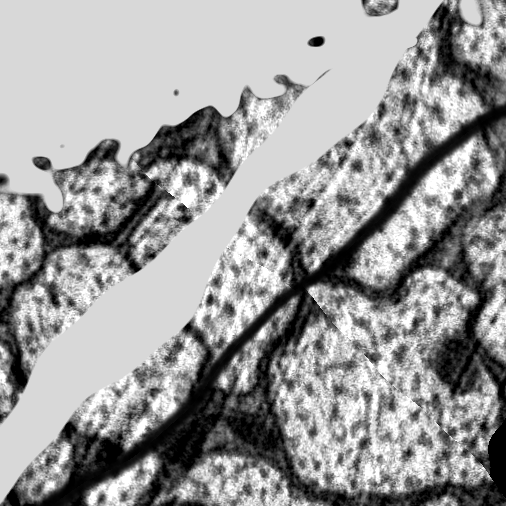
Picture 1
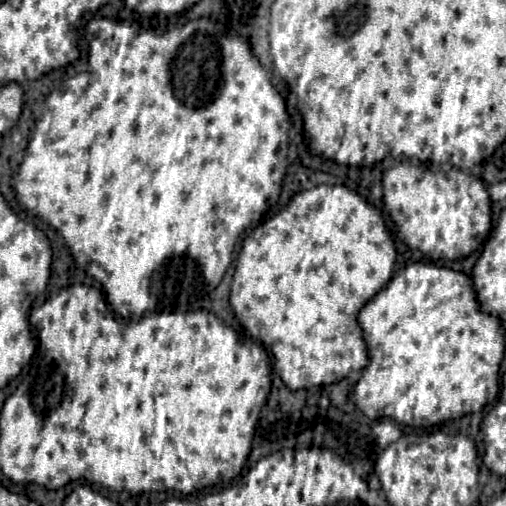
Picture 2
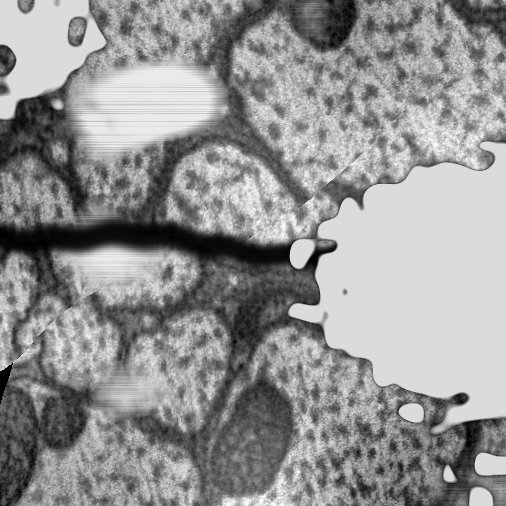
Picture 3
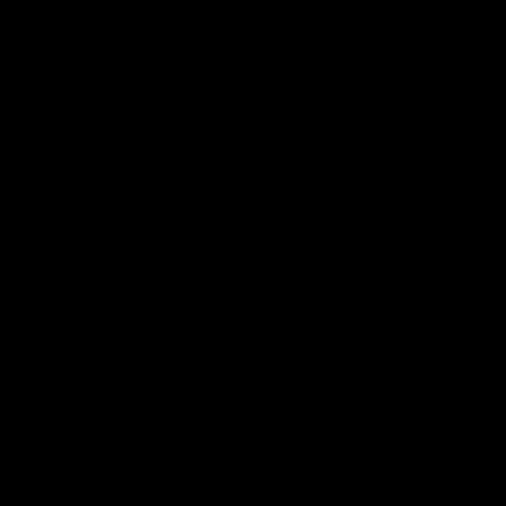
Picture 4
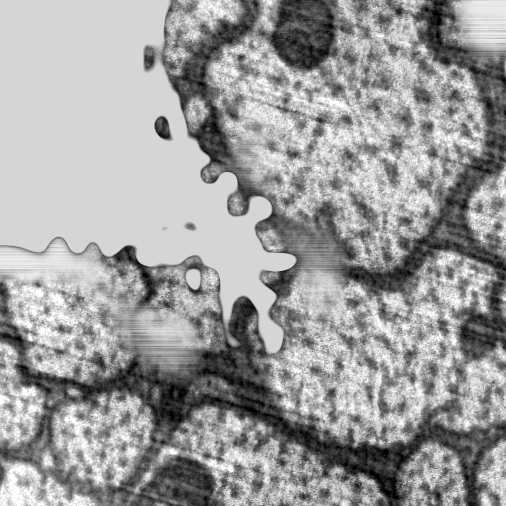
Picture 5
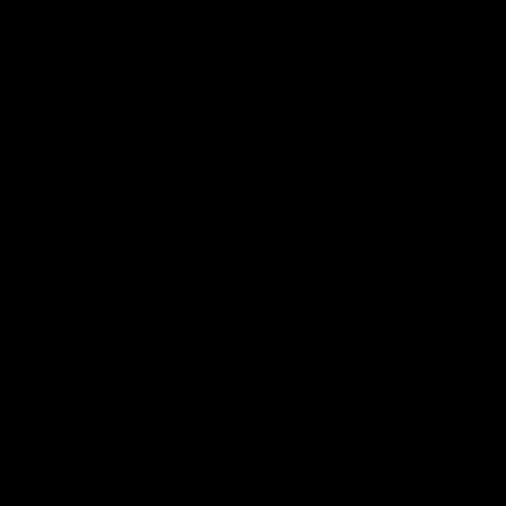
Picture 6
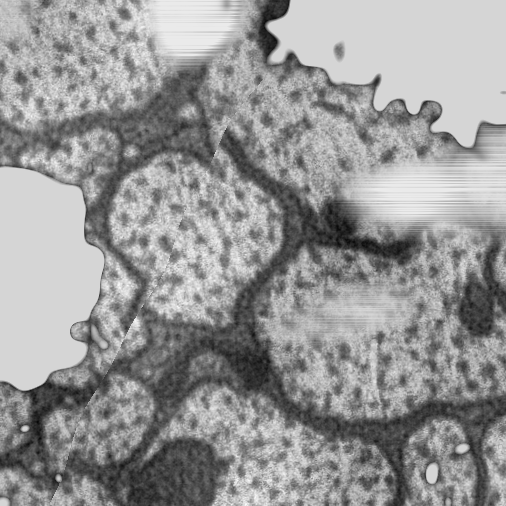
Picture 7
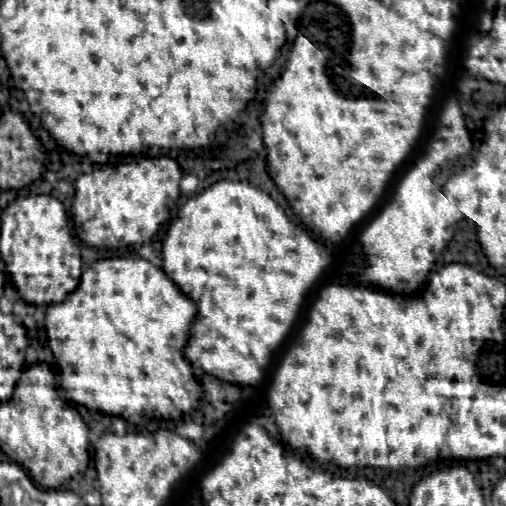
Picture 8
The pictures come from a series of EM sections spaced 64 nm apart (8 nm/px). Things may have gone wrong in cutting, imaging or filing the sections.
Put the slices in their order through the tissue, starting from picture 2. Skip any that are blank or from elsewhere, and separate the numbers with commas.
2, 1, 8, 7, 5, 3

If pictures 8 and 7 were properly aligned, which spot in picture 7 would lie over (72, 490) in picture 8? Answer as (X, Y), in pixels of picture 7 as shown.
(21, 464)

